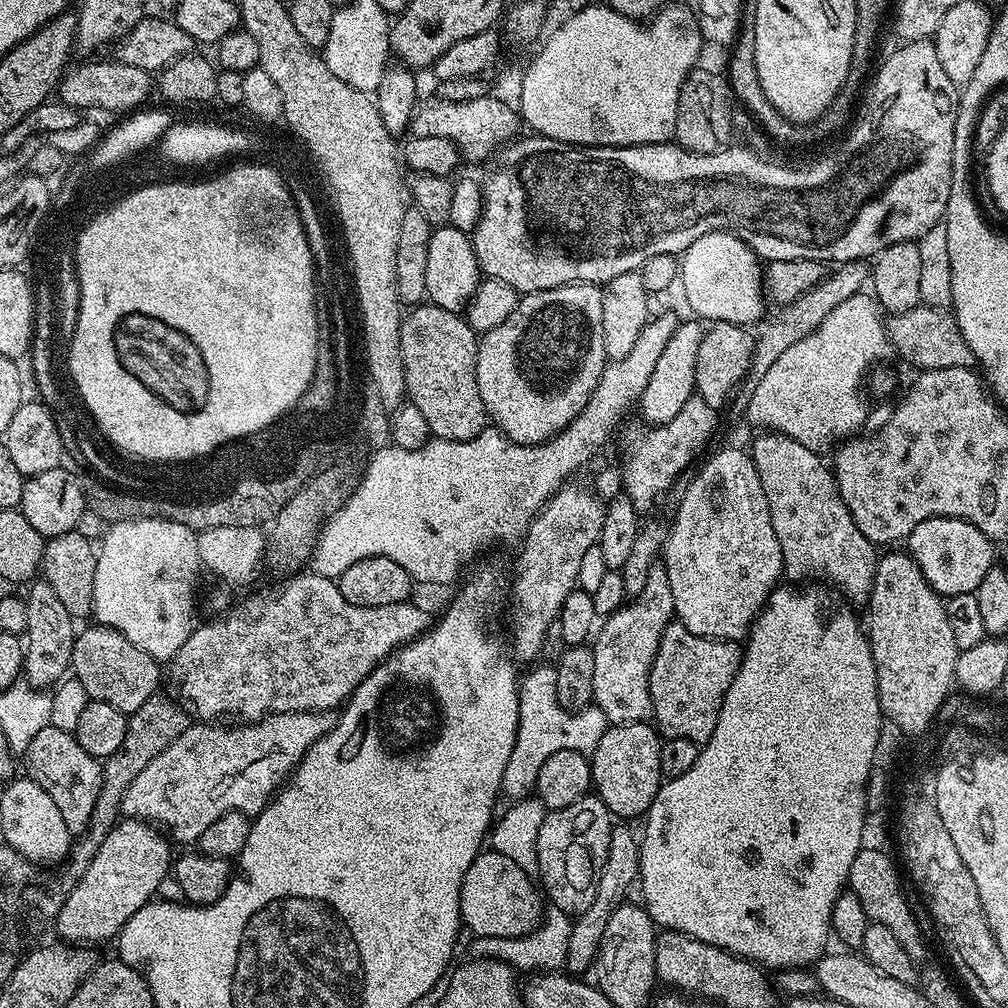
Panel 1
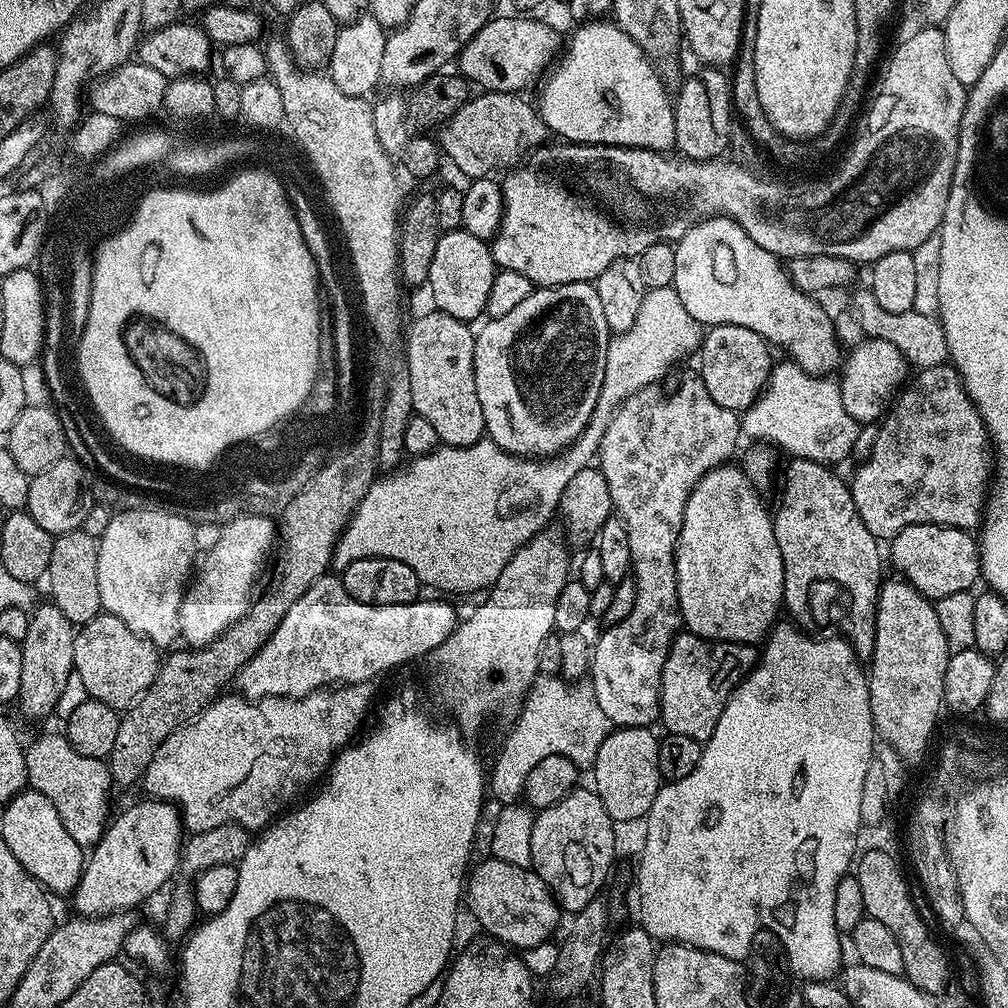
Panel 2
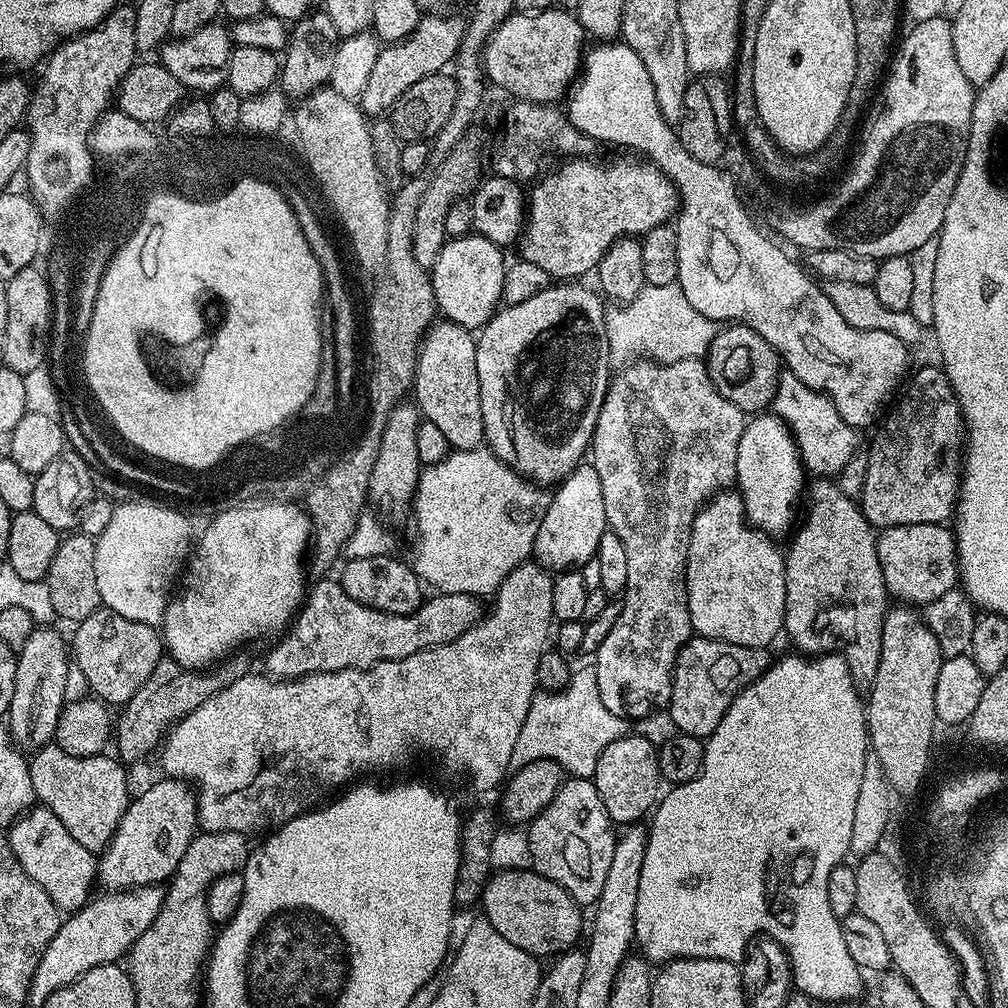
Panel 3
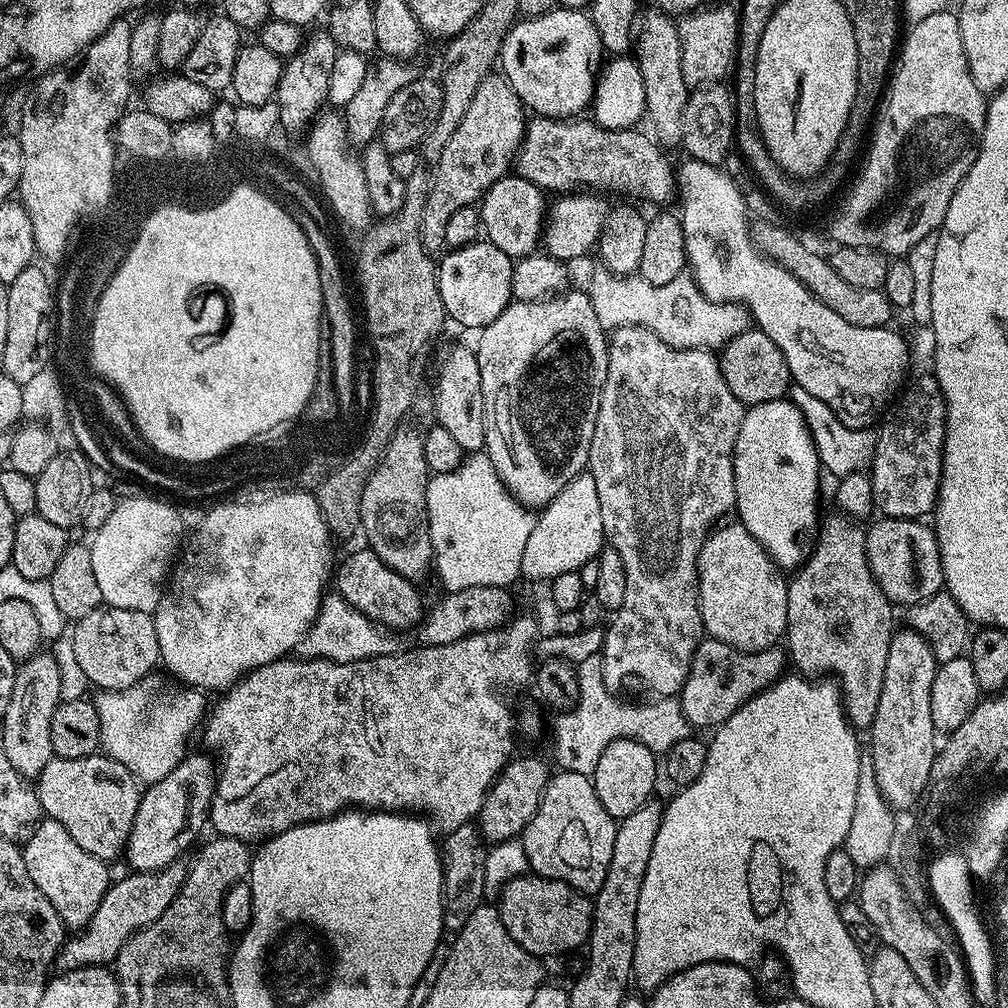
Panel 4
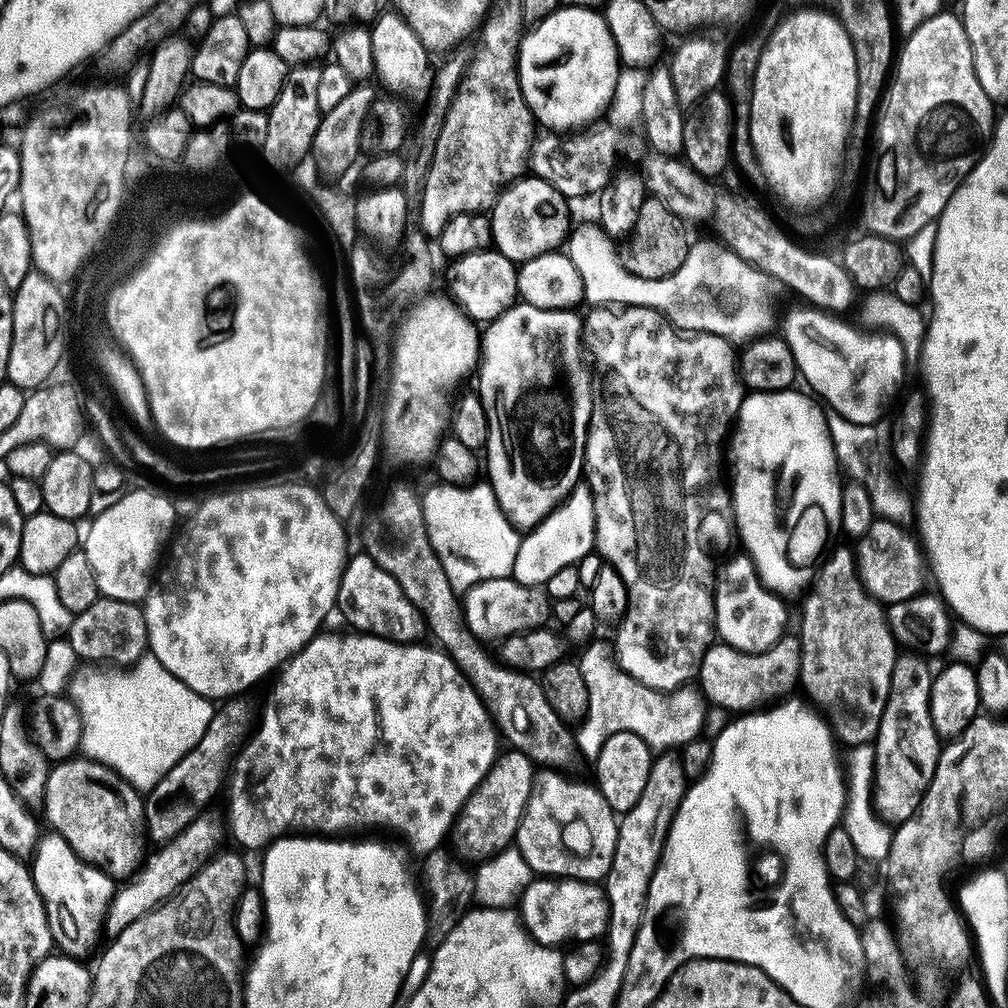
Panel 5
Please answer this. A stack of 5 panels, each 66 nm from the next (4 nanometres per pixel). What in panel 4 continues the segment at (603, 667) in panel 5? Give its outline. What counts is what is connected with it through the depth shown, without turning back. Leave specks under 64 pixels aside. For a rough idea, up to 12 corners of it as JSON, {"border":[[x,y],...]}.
{"border":[[600,656],[576,668],[580,697],[557,715],[552,752],[591,777],[602,750],[637,740],[663,754],[690,735],[679,699],[627,704]]}

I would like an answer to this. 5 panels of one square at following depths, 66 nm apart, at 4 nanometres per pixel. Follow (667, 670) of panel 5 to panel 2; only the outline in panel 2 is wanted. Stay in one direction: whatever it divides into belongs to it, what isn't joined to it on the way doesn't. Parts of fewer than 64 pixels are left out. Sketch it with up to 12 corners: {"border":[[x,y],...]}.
{"border":[[699,375],[632,393],[598,467],[630,534],[634,610],[590,683],[616,728],[660,718],[681,631],[686,502],[740,416]]}

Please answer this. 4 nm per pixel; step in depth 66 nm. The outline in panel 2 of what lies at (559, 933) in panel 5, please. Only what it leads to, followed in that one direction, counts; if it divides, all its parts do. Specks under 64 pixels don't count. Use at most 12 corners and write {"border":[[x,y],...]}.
{"border":[[484,858],[466,908],[516,950],[549,943],[562,909],[531,868]]}

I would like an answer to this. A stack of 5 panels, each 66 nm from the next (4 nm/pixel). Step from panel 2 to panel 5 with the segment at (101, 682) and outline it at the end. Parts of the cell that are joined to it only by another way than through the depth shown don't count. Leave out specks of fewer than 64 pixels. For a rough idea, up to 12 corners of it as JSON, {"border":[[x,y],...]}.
{"border":[[101,598],[66,639],[84,662],[135,664],[148,648],[139,603]]}

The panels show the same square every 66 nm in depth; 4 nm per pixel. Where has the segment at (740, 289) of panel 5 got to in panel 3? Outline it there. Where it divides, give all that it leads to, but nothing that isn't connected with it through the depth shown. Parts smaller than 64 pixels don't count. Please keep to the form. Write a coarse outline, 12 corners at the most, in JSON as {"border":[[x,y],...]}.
{"border":[[679,283],[645,286],[604,325],[613,365],[704,358],[718,331]]}

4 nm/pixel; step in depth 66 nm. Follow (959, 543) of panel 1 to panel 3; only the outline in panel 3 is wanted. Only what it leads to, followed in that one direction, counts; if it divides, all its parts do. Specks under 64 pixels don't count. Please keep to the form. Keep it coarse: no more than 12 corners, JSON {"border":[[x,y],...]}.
{"border":[[944,524],[877,535],[889,597],[927,606],[955,589],[956,537]]}

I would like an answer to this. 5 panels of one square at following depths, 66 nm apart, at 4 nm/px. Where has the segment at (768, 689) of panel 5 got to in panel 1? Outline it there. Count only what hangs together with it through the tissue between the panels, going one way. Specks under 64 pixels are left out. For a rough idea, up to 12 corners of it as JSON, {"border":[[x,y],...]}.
{"border":[[668,624],[650,666],[661,737],[703,746],[743,657]]}

